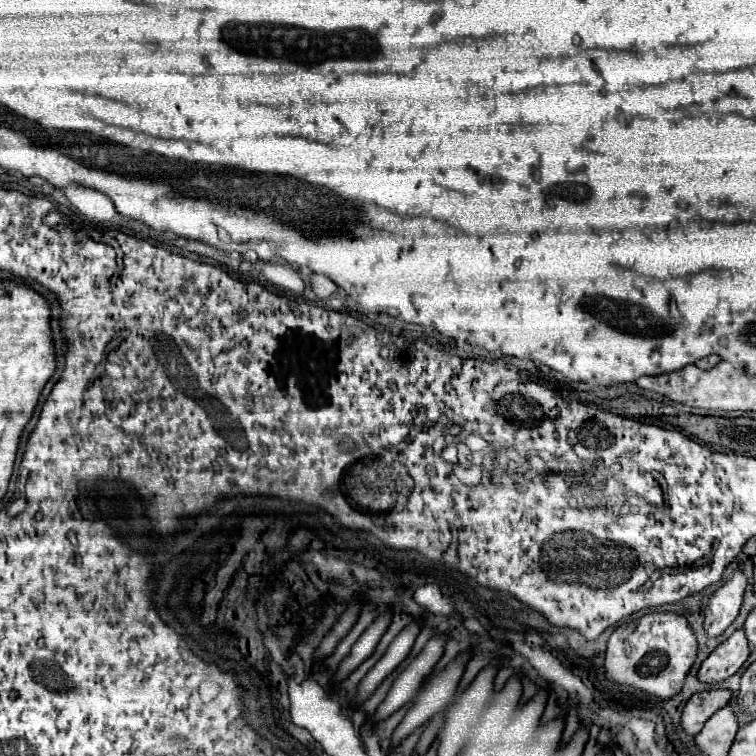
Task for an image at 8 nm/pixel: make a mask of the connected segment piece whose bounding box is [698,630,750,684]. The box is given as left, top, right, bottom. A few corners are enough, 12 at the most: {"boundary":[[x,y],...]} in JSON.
{"boundary":[[744,630],[720,642],[702,662],[706,684],[736,674],[750,656]]}

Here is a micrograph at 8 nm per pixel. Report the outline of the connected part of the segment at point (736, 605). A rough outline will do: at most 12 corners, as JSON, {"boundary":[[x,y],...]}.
{"boundary":[[736,572],[712,594],[704,628],[722,636],[742,606],[746,576]]}

